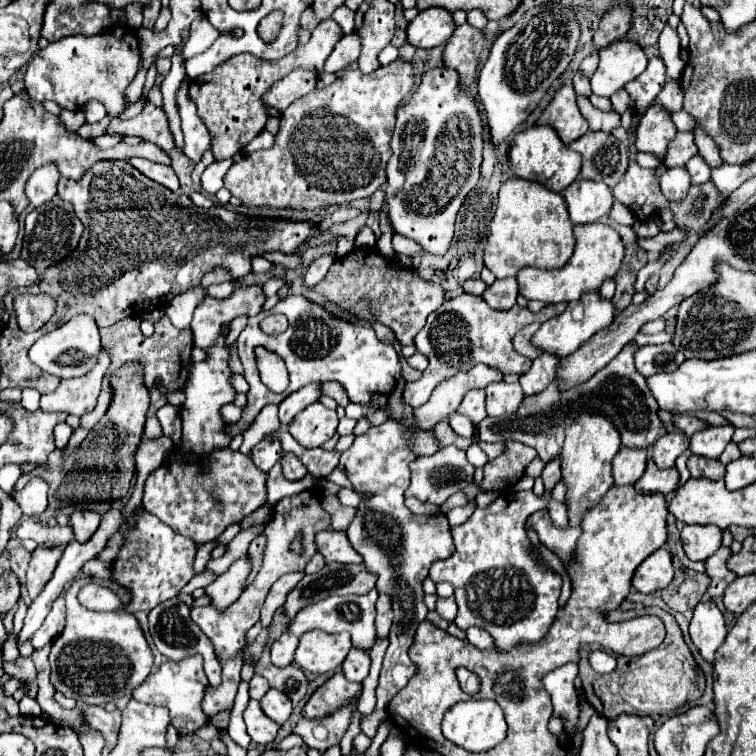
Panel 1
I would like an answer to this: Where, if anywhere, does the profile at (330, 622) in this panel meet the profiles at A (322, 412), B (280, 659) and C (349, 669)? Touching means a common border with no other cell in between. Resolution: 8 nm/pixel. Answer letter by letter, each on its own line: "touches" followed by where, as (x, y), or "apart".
A: apart
B: touches (293, 633)
C: touches (360, 648)

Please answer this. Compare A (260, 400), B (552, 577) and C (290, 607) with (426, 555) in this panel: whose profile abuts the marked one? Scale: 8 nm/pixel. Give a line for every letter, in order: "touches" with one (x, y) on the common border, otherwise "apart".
A: touches (399, 422)
B: touches (449, 556)
C: touches (371, 572)

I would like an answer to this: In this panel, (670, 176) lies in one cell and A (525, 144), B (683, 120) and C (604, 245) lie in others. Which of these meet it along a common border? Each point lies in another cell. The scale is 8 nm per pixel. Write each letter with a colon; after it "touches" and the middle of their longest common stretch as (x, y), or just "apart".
A: apart
B: apart
C: apart

